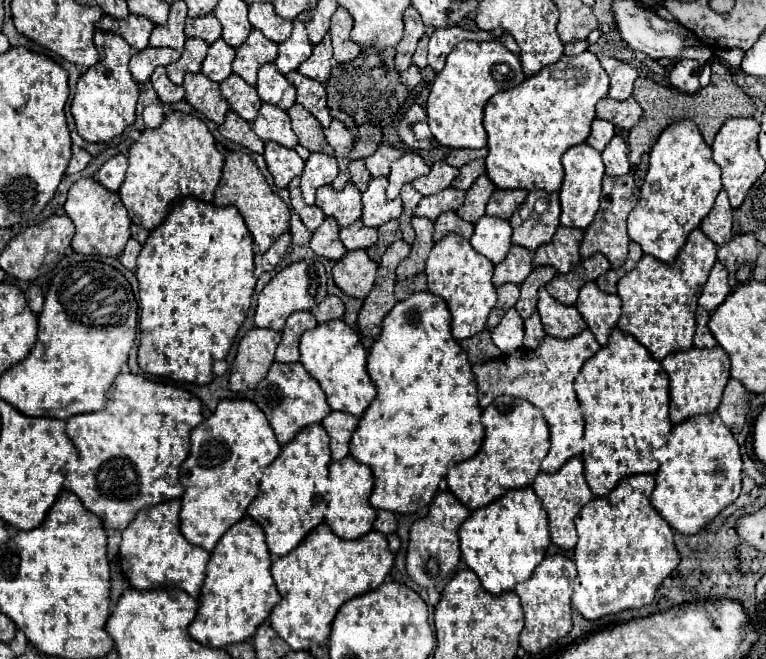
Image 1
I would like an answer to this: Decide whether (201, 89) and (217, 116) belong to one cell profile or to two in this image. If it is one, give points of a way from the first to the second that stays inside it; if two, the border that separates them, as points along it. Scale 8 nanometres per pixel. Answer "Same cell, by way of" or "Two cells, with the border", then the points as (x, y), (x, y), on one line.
Same cell, by way of (194, 99)

